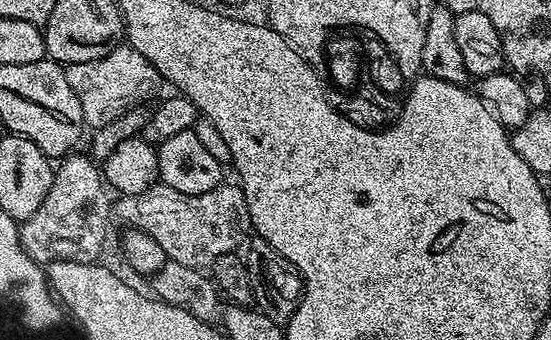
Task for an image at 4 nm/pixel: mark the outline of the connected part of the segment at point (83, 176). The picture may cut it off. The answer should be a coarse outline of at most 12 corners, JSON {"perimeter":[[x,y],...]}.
{"perimeter":[[76,153],[57,165],[42,207],[20,226],[42,266],[96,262],[112,200]]}

